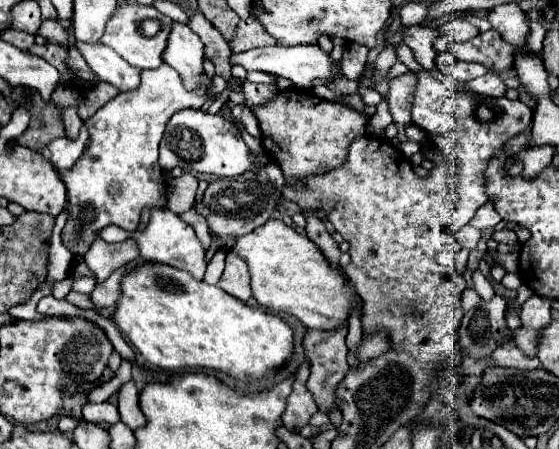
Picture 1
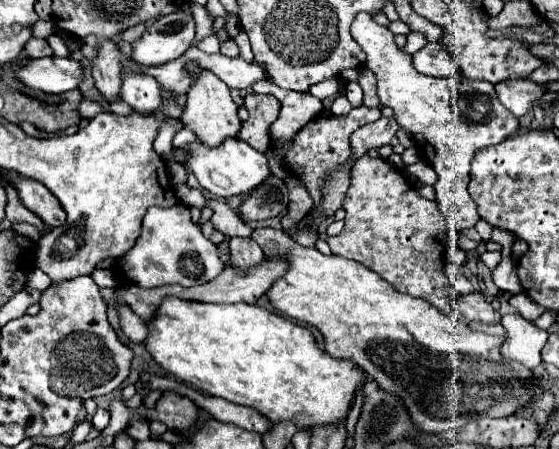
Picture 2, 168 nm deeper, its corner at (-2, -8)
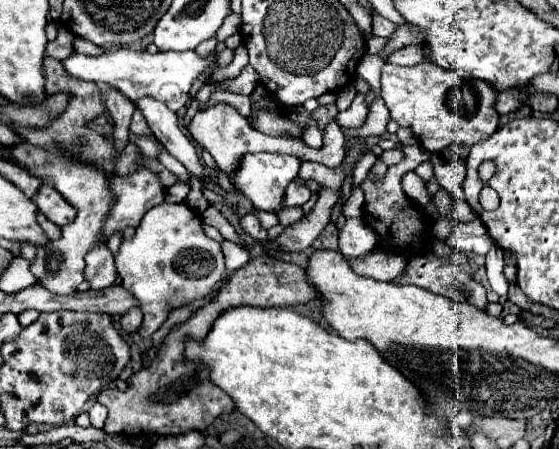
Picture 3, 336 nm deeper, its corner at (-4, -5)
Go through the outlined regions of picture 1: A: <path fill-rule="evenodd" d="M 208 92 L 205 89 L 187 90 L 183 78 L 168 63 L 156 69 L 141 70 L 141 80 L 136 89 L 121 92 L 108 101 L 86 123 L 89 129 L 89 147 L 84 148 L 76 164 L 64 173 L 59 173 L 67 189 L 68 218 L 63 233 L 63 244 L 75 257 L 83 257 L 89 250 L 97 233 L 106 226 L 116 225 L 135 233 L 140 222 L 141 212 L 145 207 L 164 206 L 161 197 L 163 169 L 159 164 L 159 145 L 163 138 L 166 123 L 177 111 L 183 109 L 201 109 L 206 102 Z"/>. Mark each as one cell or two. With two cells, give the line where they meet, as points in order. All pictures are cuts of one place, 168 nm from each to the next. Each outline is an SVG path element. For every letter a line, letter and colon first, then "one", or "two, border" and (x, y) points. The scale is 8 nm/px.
A: one

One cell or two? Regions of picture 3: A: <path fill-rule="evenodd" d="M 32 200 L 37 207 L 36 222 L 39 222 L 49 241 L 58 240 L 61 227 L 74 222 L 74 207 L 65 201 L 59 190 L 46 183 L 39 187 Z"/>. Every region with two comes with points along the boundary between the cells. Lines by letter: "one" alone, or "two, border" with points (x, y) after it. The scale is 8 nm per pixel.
A: two, border (37, 212), (41, 212), (60, 228)

